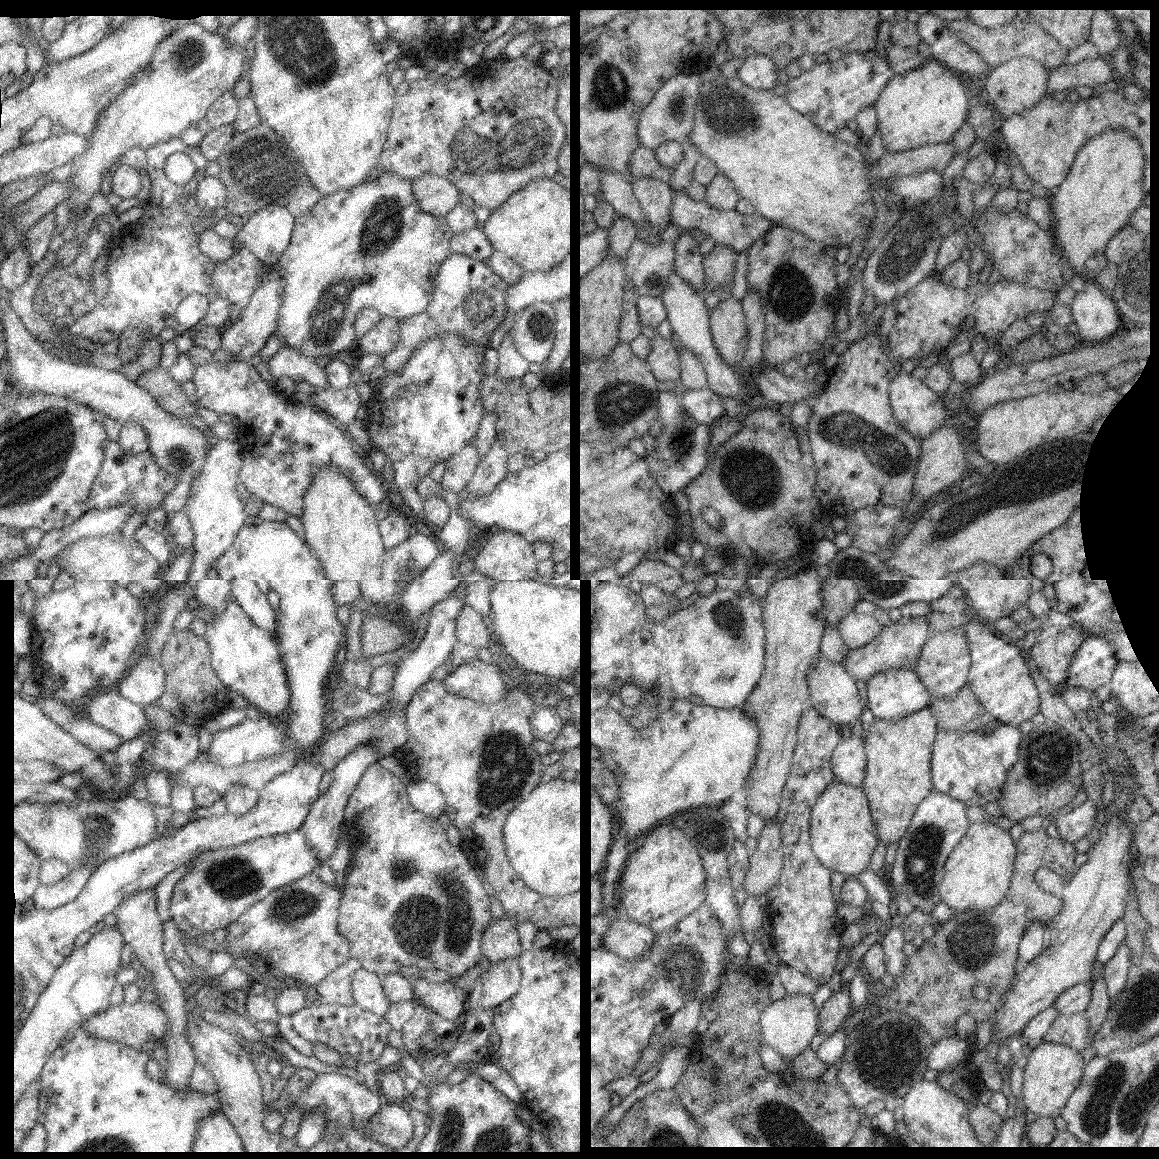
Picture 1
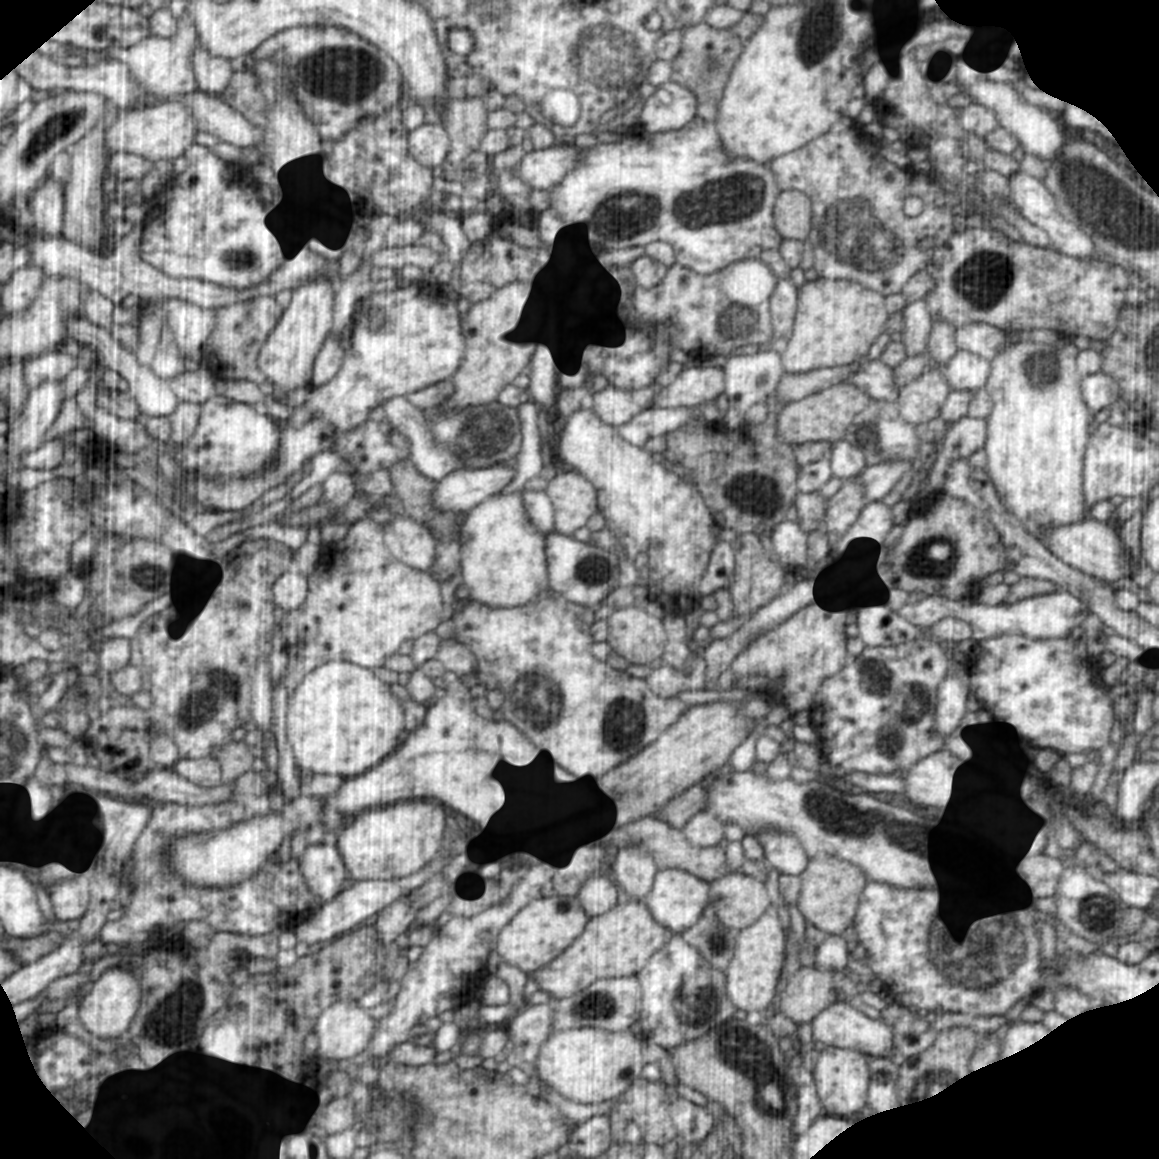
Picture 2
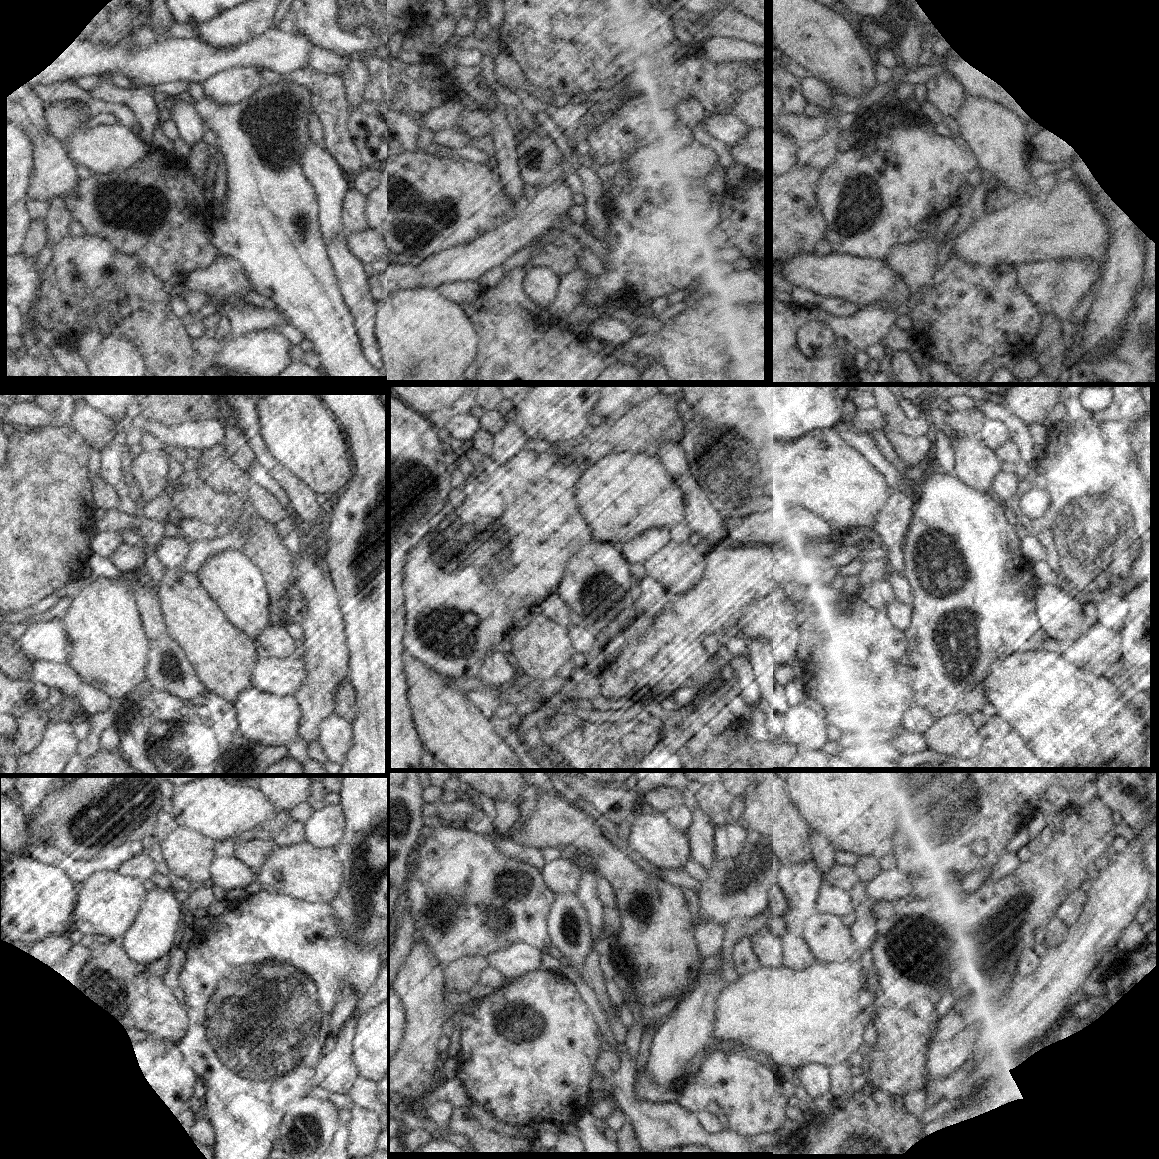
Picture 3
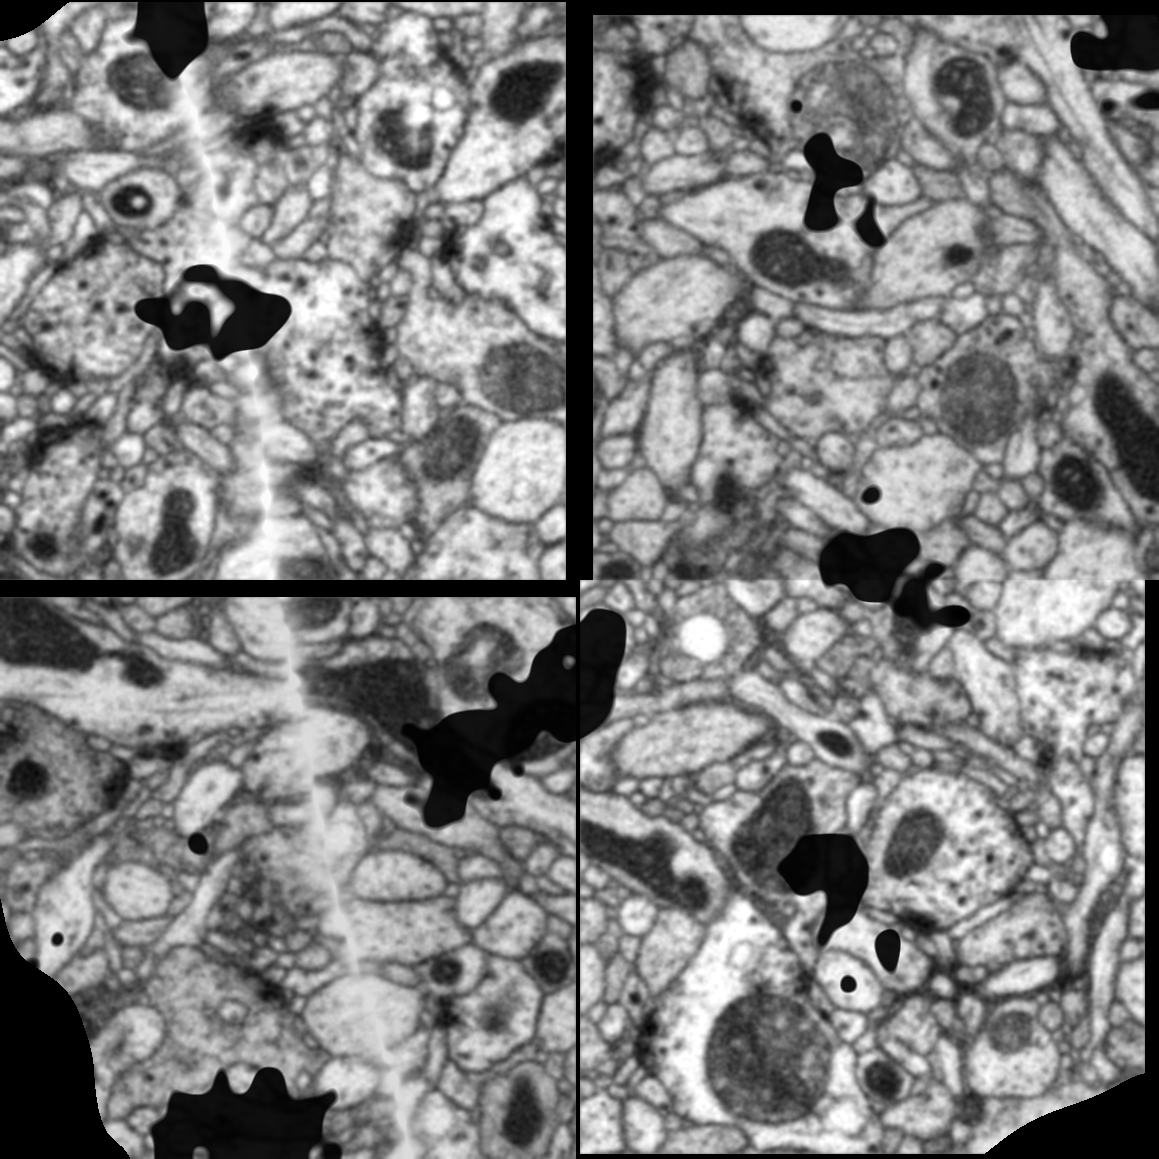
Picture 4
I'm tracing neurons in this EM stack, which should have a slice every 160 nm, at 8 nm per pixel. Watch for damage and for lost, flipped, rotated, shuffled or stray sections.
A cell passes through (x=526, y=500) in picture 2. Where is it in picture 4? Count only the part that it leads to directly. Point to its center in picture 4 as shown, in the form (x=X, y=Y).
(x=557, y=525)

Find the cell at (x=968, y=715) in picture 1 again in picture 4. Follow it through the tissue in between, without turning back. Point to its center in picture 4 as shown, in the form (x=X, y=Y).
(x=549, y=962)

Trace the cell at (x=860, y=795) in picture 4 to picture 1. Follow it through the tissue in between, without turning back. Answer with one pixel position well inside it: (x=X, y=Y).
(x=919, y=410)

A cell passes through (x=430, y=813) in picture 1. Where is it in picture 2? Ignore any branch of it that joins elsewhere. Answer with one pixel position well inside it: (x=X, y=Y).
(x=290, y=591)

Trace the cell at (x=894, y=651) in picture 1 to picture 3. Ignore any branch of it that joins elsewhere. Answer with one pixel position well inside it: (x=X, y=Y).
(x=326, y=656)

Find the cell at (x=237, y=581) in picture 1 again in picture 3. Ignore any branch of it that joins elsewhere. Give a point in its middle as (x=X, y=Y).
(x=742, y=287)

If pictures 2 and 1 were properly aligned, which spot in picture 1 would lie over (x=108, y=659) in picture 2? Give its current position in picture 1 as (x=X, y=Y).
(x=349, y=984)

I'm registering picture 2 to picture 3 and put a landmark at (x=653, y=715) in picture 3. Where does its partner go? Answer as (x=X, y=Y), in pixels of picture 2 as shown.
(x=720, y=527)

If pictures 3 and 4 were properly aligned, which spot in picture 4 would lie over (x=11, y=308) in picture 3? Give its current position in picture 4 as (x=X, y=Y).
(x=50, y=961)

